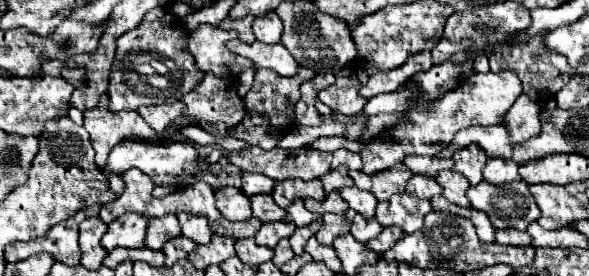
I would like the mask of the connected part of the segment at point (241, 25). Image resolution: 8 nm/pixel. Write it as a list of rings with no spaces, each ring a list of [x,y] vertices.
[[[246,16],[246,18],[242,18],[242,20],[230,20],[230,18],[226,18],[220,26],[226,26],[226,28],[232,28],[232,30],[236,30],[238,32],[238,38],[242,40],[242,42],[246,42],[246,44],[252,44],[256,38],[254,38],[254,34],[252,34],[252,16]]]

